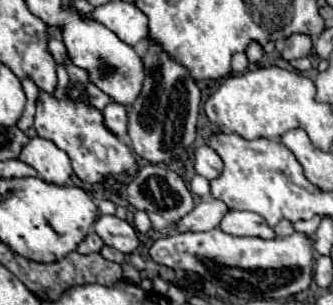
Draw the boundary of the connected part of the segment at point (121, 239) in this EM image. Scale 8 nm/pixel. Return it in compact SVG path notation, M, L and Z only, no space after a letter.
M99 215L93 223L93 231L103 239L105 245L115 247L121 253L133 253L137 249L137 231L115 215Z

